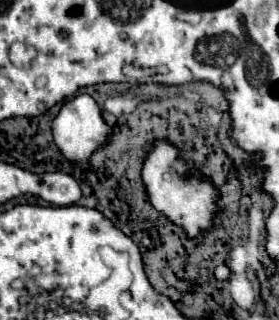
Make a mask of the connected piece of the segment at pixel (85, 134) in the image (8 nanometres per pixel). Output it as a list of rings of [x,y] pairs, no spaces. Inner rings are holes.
[[[78,95],[72,101],[68,101],[60,109],[56,119],[52,121],[50,129],[52,129],[52,135],[54,135],[54,143],[58,145],[62,155],[70,161],[88,159],[94,153],[94,149],[98,149],[98,145],[102,145],[102,141],[106,141],[106,137],[110,137],[110,127],[102,119],[100,109],[90,95]]]

